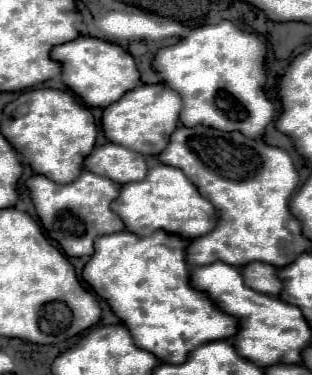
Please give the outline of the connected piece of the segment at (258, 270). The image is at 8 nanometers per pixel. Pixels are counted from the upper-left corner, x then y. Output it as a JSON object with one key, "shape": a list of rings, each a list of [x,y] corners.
{"shape":[[[263,262],[245,264],[241,268],[241,276],[249,288],[253,288],[255,292],[261,292],[261,294],[277,296],[283,288],[281,280],[277,278],[277,270],[271,264],[263,264]]]}

